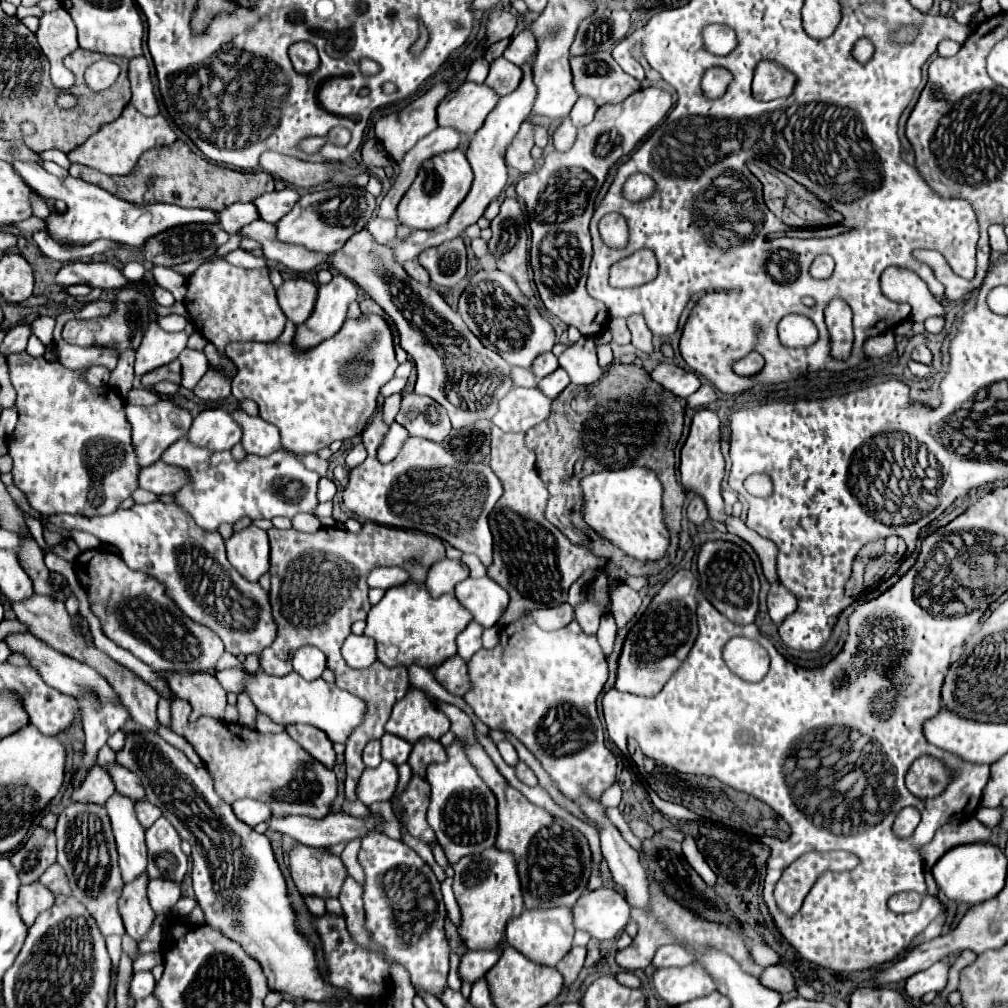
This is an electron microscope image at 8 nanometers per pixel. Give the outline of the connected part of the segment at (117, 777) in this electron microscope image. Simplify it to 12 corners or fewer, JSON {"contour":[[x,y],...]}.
{"contour":[[107,766],[117,792],[139,802],[145,788],[123,766]]}

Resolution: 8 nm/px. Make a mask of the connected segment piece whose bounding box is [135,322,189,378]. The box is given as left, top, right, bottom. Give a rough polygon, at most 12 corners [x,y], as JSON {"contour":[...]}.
{"contour":[[149,324],[135,376],[157,370],[185,350],[187,332]]}

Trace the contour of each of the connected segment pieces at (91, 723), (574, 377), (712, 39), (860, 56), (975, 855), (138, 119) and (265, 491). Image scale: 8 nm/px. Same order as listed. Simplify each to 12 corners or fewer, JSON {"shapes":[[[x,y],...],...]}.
{"shapes":[[[81,704],[85,750],[73,790],[97,764],[107,738],[129,718],[125,706]],[[581,336],[561,356],[559,366],[577,386],[593,384],[603,370],[595,340]],[[731,26],[703,28],[707,52],[725,56],[737,44]],[[869,38],[857,40],[853,58],[867,62],[875,48]],[[995,844],[955,846],[933,866],[939,890],[961,904],[1005,886]],[[129,104],[105,124],[71,164],[109,176],[135,168],[143,152],[173,144],[161,114],[147,118]],[[183,436],[175,504],[211,532],[313,514],[317,472],[275,452],[235,460]]]}

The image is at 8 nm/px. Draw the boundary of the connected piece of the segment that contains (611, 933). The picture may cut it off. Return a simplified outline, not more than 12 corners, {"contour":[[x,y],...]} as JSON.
{"contour":[[613,888],[585,892],[575,928],[597,940],[621,936],[631,906]]}

